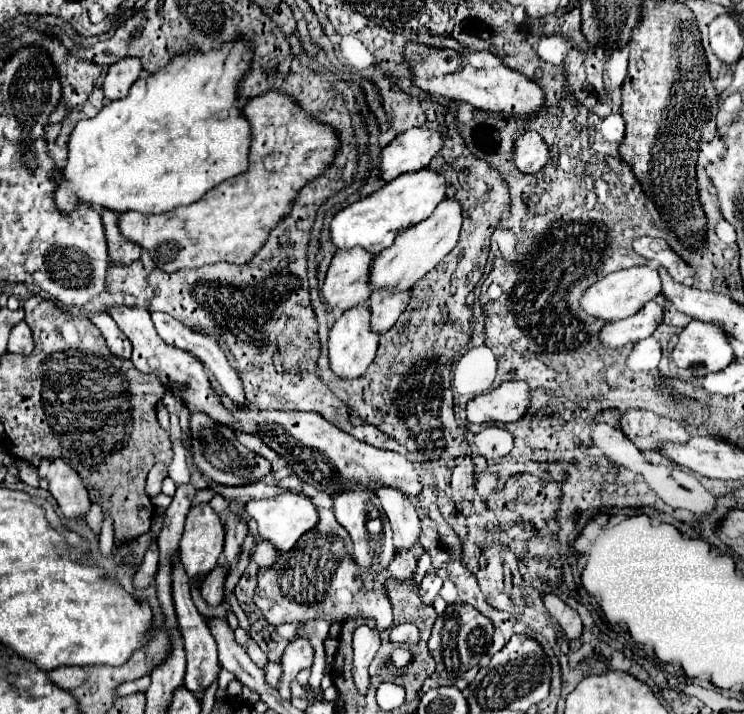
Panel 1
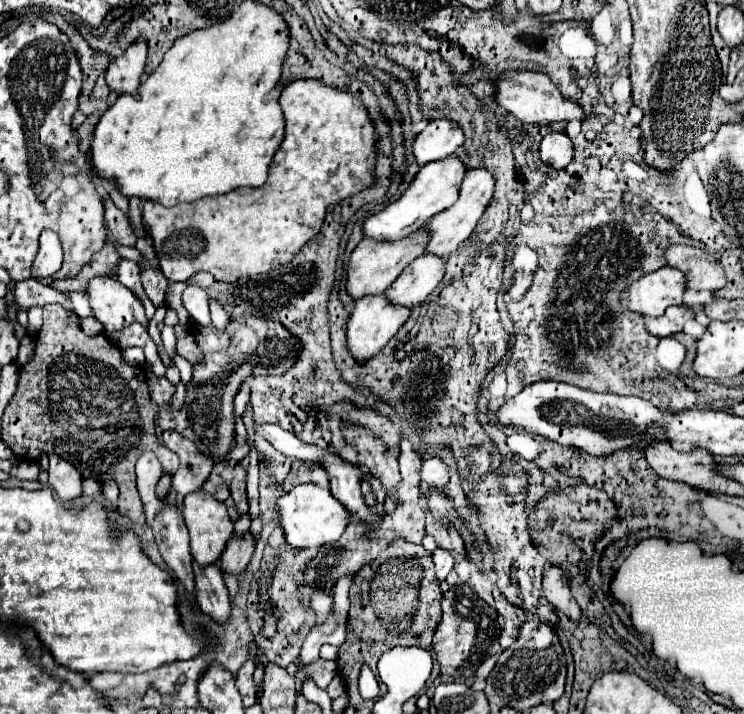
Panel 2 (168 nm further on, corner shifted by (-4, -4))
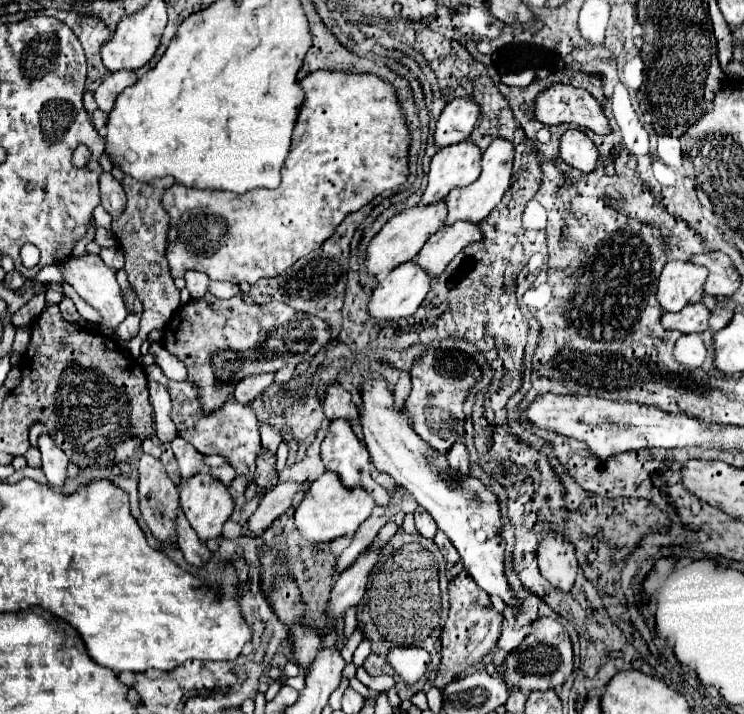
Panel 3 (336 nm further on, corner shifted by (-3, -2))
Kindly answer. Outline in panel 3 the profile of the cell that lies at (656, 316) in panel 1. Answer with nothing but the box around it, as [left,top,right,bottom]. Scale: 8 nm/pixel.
[660,304,710,334]

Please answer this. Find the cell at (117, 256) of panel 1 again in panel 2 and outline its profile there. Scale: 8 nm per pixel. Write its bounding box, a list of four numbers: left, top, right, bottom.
[103,196,135,246]

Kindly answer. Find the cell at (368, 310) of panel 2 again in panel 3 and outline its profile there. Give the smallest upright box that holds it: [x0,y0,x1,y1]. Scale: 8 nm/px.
[368,262,430,320]

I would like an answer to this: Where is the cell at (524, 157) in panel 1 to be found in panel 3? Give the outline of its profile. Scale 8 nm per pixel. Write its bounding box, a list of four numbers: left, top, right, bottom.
[558,130,598,172]

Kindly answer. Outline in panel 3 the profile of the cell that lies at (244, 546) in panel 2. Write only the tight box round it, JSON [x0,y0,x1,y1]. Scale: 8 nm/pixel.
[246,482,300,536]

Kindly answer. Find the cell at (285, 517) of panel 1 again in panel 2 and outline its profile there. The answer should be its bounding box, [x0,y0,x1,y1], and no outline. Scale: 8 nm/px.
[277,482,351,548]

